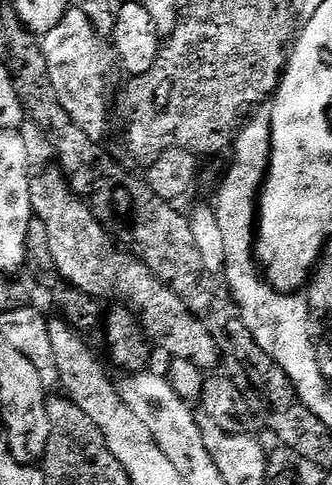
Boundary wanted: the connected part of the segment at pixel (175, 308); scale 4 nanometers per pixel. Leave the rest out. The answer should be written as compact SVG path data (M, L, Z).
M30 121L24 122L21 134L28 150L29 196L34 218L45 225L49 235L49 253L58 278L81 289L96 301L116 296L141 312L143 330L148 340L170 357L195 363L201 369L220 366L221 356L209 329L193 317L183 301L165 285L148 267L126 250L115 249L115 243L107 236L104 224L93 214L90 207L75 195L69 180L63 175L49 145L45 133Z

